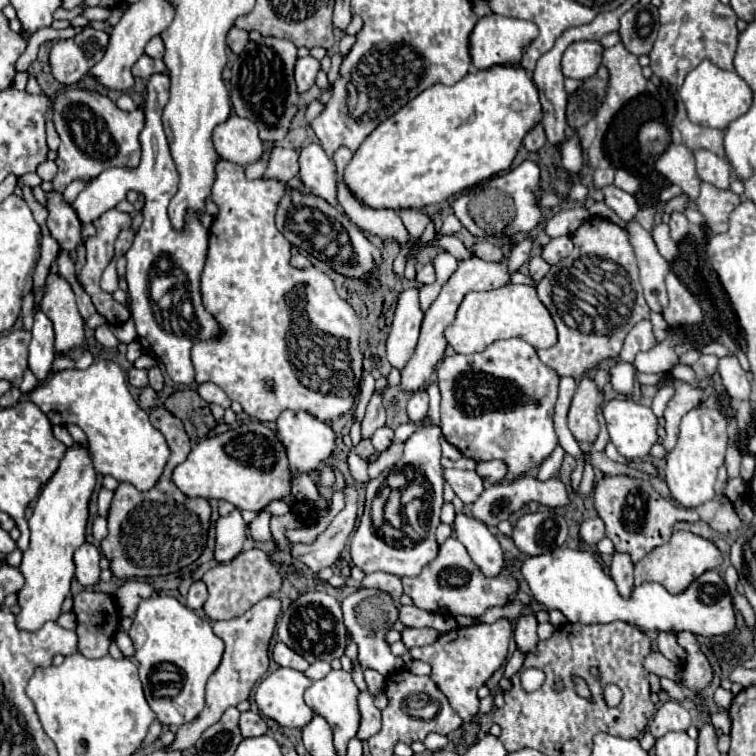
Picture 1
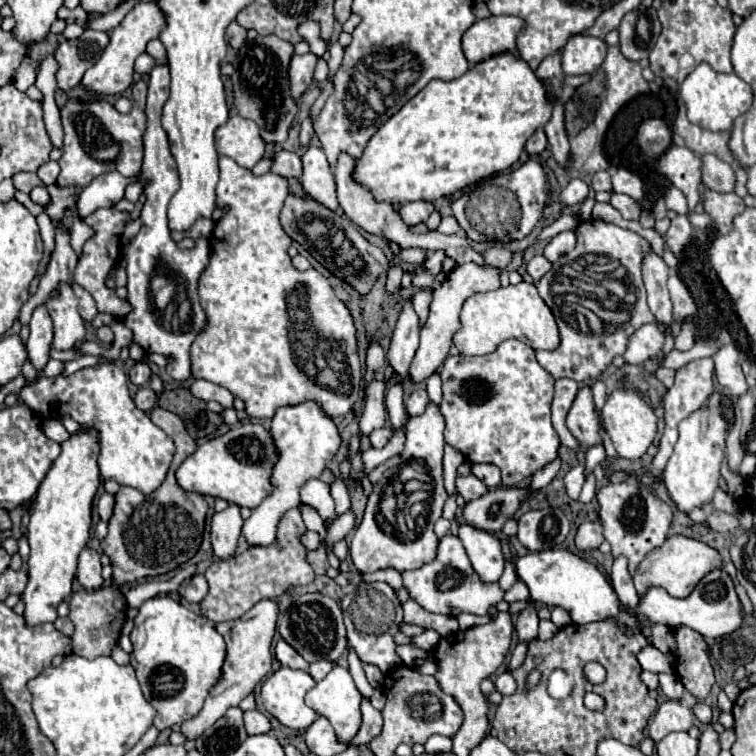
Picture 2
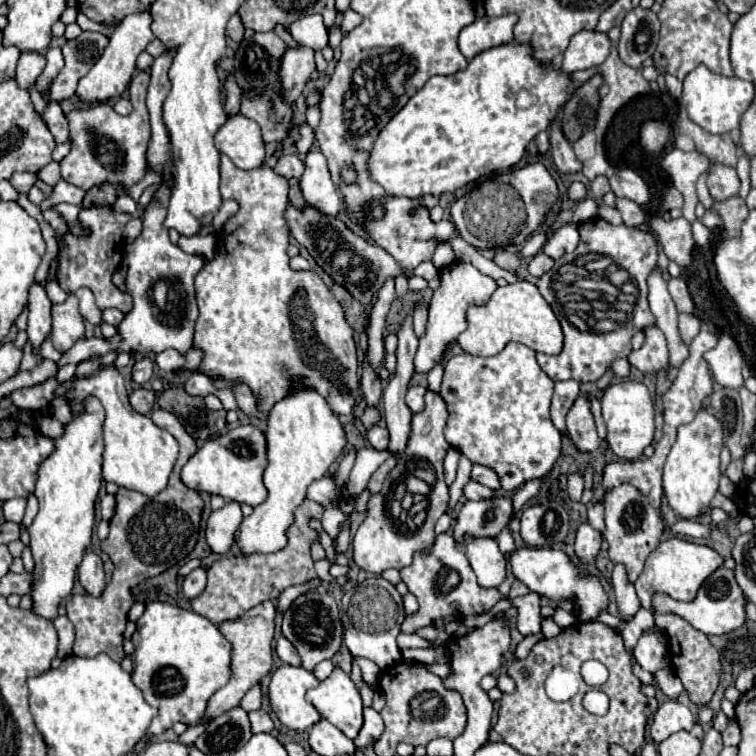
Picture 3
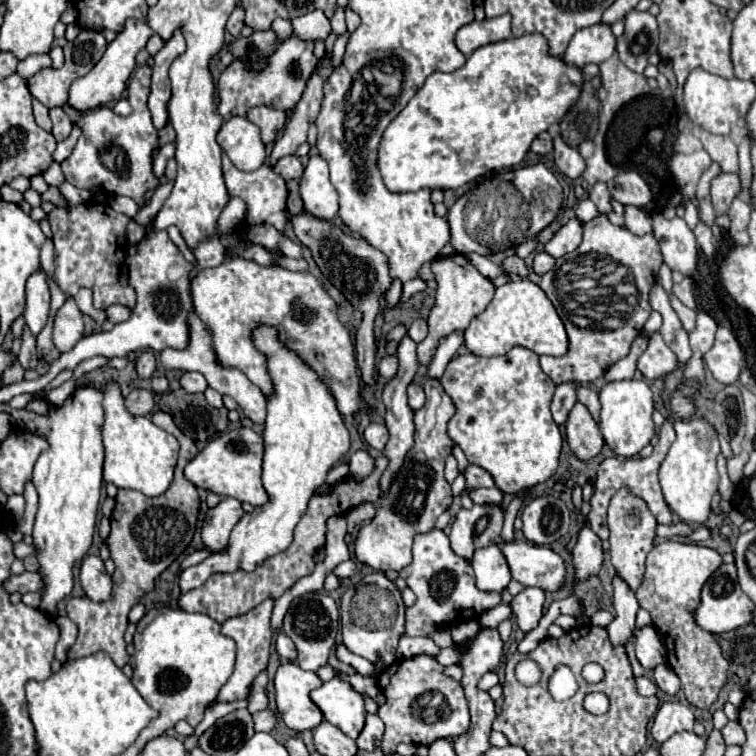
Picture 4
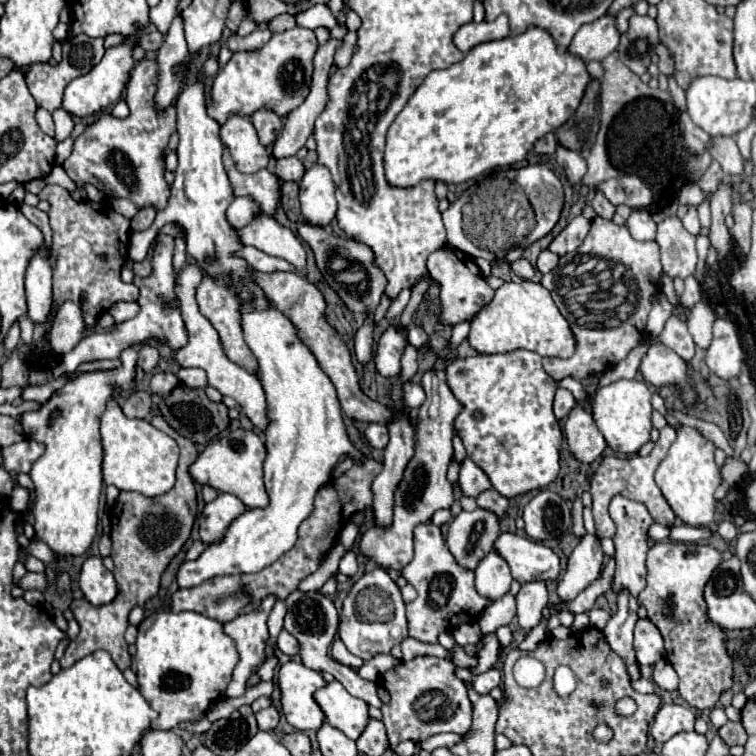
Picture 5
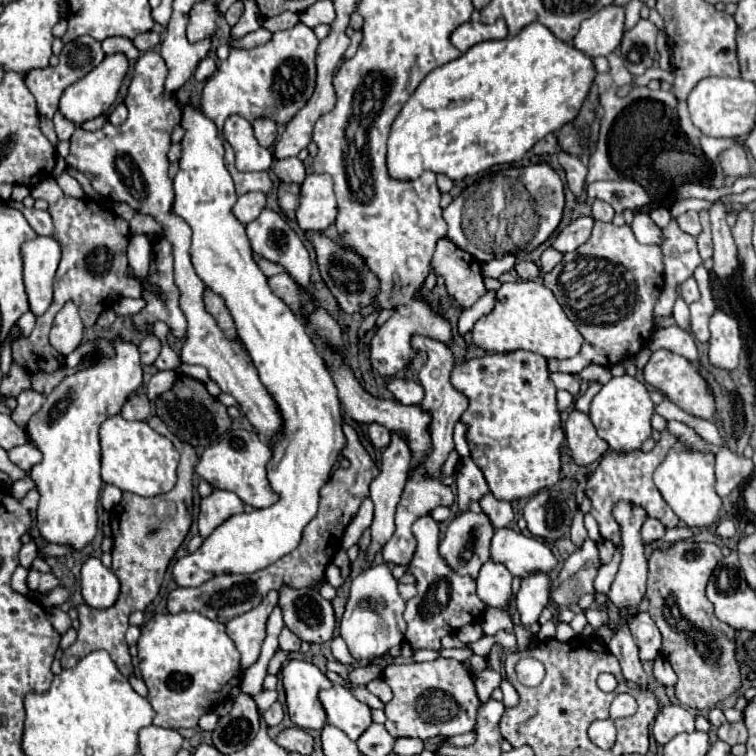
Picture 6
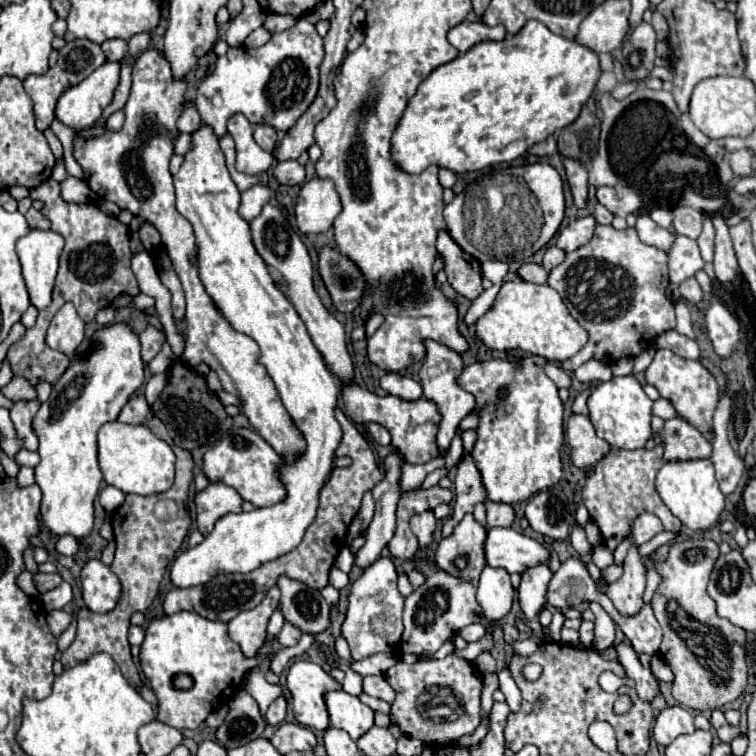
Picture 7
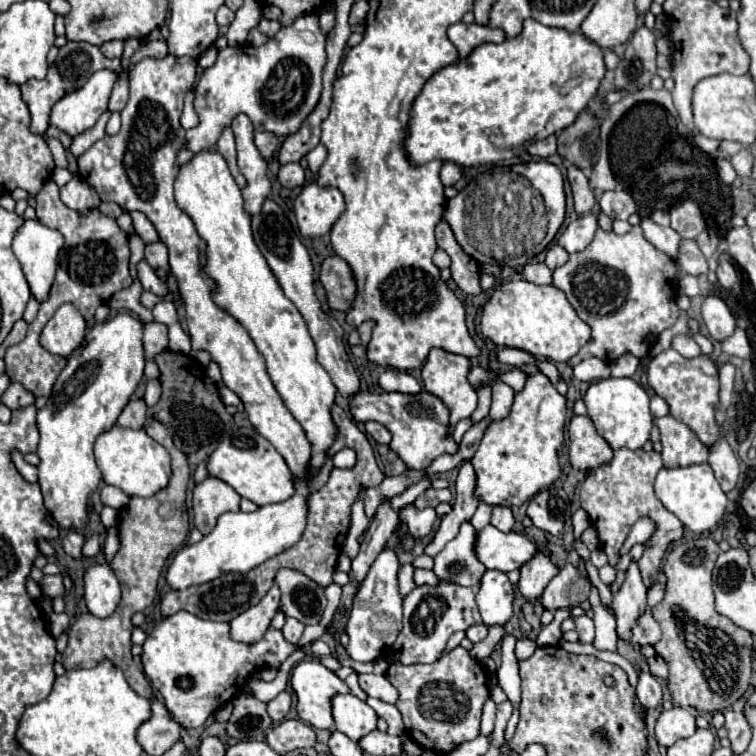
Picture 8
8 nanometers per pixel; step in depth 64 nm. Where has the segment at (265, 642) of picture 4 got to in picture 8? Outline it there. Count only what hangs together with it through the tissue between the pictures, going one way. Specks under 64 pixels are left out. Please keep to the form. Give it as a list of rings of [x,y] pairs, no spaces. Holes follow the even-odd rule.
[[[274,584],[256,606],[248,608],[230,622],[232,638],[248,644],[260,640],[264,632],[270,628],[270,622],[278,610],[280,610],[280,588]]]

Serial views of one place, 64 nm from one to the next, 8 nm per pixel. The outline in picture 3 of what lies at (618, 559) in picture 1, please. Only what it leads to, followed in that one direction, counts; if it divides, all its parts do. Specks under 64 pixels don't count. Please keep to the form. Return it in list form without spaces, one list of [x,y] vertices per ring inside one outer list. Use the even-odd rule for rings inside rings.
[[[622,564],[614,566],[612,572],[612,588],[614,588],[614,596],[616,596],[616,606],[620,610],[620,616],[624,622],[630,622],[634,618],[634,614],[640,610],[640,600],[634,592],[634,586],[626,580],[626,570],[622,568]]]

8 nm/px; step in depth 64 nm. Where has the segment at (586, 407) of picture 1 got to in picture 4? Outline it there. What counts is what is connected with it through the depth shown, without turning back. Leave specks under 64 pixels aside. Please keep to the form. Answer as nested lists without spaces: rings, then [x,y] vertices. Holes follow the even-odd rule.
[[[580,402],[574,404],[574,408],[568,414],[566,420],[566,438],[570,450],[580,460],[592,460],[600,454],[604,446],[604,438],[600,434],[600,428],[588,408]]]

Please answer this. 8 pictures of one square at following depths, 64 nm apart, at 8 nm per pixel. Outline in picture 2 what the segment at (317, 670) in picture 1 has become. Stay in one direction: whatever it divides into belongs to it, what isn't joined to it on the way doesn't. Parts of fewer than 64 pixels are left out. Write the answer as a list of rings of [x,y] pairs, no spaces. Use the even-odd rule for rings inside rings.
[[[320,660],[320,662],[314,662],[310,668],[308,668],[308,674],[318,682],[318,680],[322,680],[330,670],[332,670],[332,662],[328,662],[328,660]]]

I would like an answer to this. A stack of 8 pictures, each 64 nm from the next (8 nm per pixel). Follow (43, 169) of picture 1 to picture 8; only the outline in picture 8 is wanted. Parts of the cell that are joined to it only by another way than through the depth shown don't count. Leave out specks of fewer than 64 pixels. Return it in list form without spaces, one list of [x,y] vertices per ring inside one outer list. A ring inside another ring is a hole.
[[[74,176],[66,186],[60,188],[60,198],[68,208],[72,208],[72,210],[76,210],[76,212],[80,212],[84,216],[90,210],[100,206],[100,198],[94,192],[94,188],[90,188],[86,184],[86,180],[82,180],[80,176]]]

